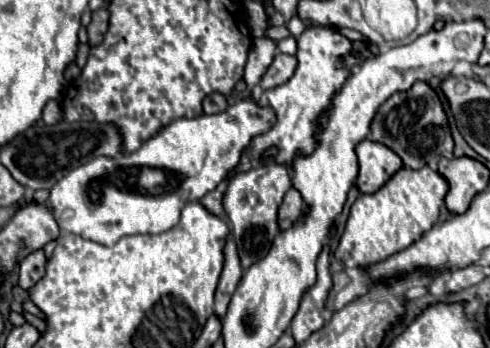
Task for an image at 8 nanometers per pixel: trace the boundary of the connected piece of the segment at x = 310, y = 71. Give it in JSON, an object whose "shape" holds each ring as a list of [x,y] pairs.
{"shape":[[[311,24],[299,36],[297,44],[299,44],[299,48],[297,48],[295,56],[297,56],[299,64],[297,64],[293,78],[277,88],[265,90],[259,98],[261,106],[271,106],[277,112],[277,124],[269,132],[265,132],[263,136],[257,136],[253,140],[251,152],[257,162],[261,160],[261,152],[269,146],[279,148],[279,154],[277,154],[279,164],[285,164],[285,162],[291,164],[295,154],[311,154],[315,150],[315,140],[313,140],[315,118],[319,116],[319,112],[323,112],[327,108],[327,104],[331,102],[331,96],[341,88],[343,80],[351,74],[351,70],[359,62],[363,62],[363,58],[359,54],[355,54],[351,40],[329,26]]]}

